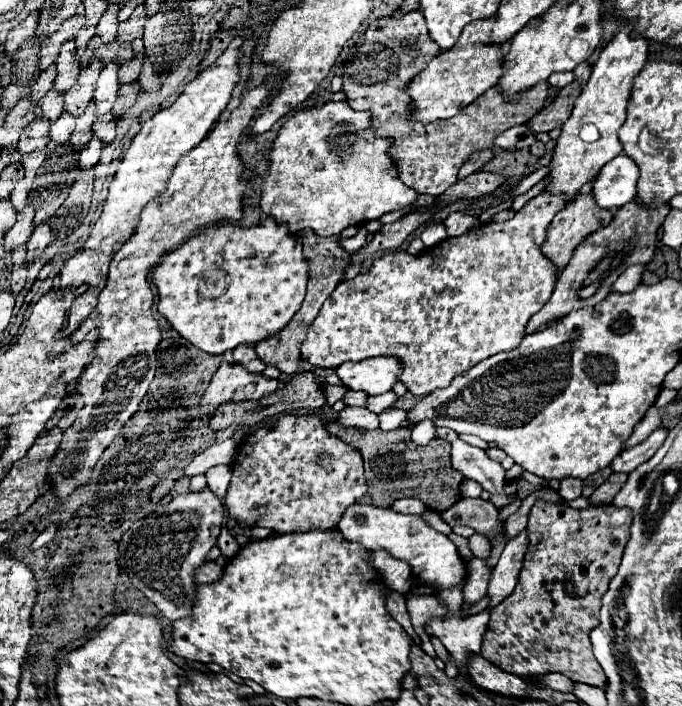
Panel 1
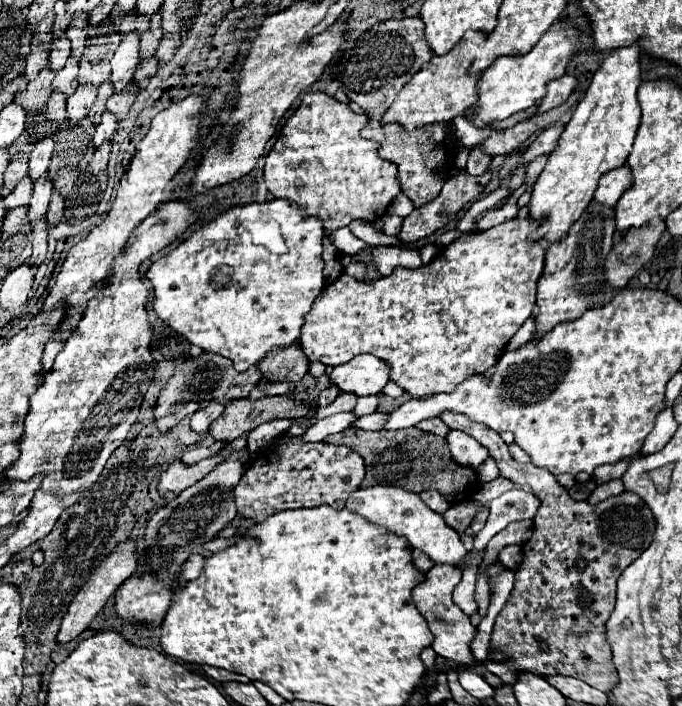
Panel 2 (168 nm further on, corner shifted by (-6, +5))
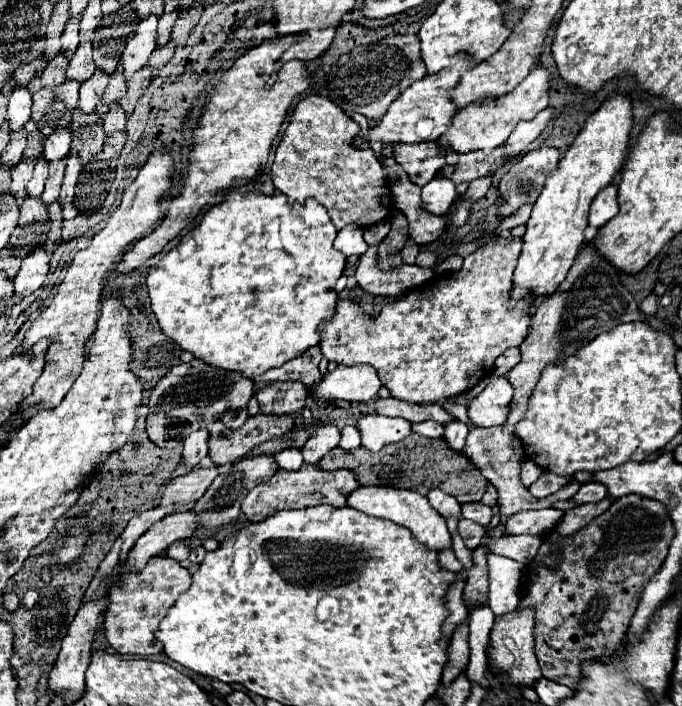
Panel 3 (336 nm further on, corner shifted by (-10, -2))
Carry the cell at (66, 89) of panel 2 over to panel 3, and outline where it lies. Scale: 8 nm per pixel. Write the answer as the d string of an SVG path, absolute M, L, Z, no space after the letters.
M81 40L75 56L71 58L71 64L69 64L69 70L67 70L67 78L71 80L79 80L79 82L85 82L93 76L95 72L95 62L91 58L91 40Z

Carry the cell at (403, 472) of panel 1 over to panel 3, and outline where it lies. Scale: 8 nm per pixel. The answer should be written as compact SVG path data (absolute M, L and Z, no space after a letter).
M409 434L405 440L385 446L379 452L367 452L367 448L355 450L341 450L333 448L323 460L319 460L317 468L321 470L351 470L359 484L375 484L375 486L395 486L415 490L423 496L429 494L433 488L441 488L443 492L455 496L461 504L479 502L485 494L489 482L487 478L467 460L463 452L453 452L443 438L423 438L419 434Z

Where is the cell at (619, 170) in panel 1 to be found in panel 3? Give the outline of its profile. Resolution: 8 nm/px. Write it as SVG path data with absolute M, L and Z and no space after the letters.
M607 186L607 188L603 188L603 190L595 196L595 200L591 202L589 226L601 228L601 226L603 226L607 220L611 220L617 212L619 212L617 188L615 188L615 186Z

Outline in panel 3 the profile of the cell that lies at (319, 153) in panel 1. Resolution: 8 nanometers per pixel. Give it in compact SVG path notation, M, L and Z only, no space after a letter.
M303 98L295 106L283 140L275 152L271 166L275 188L283 192L291 203L303 204L307 198L319 200L337 228L347 224L369 228L375 222L387 220L393 212L389 182L373 152L359 152L351 146L355 134L359 134L359 124L329 98Z

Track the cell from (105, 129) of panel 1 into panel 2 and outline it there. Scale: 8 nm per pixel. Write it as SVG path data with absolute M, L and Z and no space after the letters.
M129 83L121 93L113 93L113 95L109 97L109 101L107 101L107 111L111 111L111 113L117 117L117 121L121 121L121 119L127 115L129 107L133 105L137 93L139 93L137 85L135 85L135 83Z

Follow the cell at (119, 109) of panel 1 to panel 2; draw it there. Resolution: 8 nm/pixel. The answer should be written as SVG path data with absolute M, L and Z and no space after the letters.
M155 56L151 57L149 61L143 61L139 63L137 71L135 71L135 77L133 77L133 83L139 87L139 89L145 89L149 85L149 79L157 73L159 67L158 59Z

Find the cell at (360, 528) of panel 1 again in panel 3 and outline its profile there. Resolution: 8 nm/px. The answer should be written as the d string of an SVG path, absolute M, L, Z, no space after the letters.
M359 486L355 488L349 498L347 498L347 506L361 510L369 516L379 516L379 518L387 518L395 524L401 524L405 528L409 528L413 532L413 536L425 544L427 548L433 550L443 550L447 546L451 546L451 534L445 526L445 520L439 516L439 512L429 504L427 496L421 496L419 492L411 492L411 490L401 490L401 488L391 488L391 486Z

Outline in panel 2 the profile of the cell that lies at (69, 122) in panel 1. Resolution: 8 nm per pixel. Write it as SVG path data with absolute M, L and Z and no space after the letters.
M79 85L77 91L71 97L67 97L67 117L69 117L69 121L77 123L77 121L85 119L93 101L95 101L95 97L97 97L97 87Z

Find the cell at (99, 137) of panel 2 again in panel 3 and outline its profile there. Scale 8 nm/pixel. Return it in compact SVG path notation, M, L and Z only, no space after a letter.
M111 102L109 104L109 112L105 116L105 132L113 134L117 130L125 130L125 122L127 122L127 114L123 112L119 102Z

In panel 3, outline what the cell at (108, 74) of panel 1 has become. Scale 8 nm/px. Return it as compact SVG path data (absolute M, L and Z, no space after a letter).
M147 16L137 24L135 36L127 42L125 52L121 56L121 64L125 68L125 78L131 78L137 70L141 70L147 64L147 58L151 52L157 48L155 38L157 38L157 16Z

